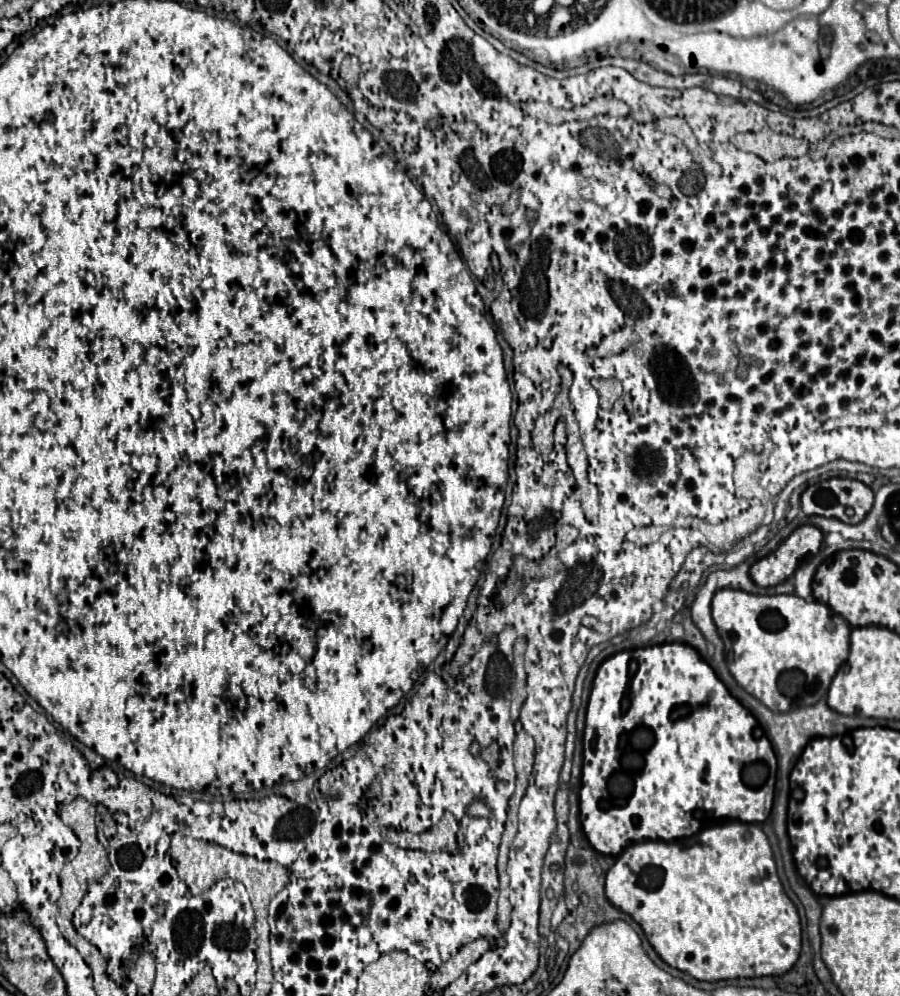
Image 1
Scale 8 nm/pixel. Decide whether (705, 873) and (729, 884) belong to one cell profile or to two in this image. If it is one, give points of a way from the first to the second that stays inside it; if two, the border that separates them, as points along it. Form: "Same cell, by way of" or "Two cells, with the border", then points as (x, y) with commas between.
Same cell, by way of (715, 883)

